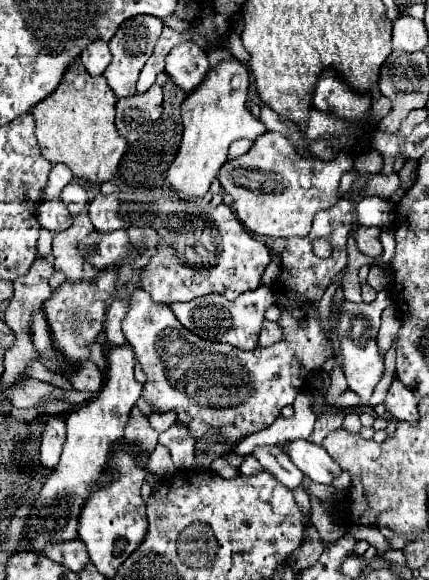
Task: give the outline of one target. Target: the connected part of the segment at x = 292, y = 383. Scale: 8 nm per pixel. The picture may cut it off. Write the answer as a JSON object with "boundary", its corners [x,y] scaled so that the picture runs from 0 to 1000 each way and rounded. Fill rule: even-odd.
{"boundary":[[[793,341],[774,359],[746,362],[732,376],[727,397],[709,410],[671,410],[667,431],[657,434],[657,469],[639,490],[639,507],[653,528],[653,566],[657,566],[657,586],[625,597],[625,600],[592,600],[592,603],[555,603],[550,597],[517,593],[517,590],[490,590],[476,586],[443,569],[434,569],[387,524],[364,524],[331,497],[312,497],[303,503],[303,534],[298,545],[284,555],[289,579],[298,593],[312,600],[317,621],[340,641],[340,662],[331,672],[331,686],[364,707],[364,710],[392,710],[406,707],[415,717],[415,728],[429,731],[457,759],[471,755],[508,755],[513,766],[541,769],[545,776],[564,755],[578,748],[606,745],[625,738],[648,717],[662,700],[681,700],[695,676],[718,672],[727,662],[727,648],[751,638],[755,624],[779,614],[774,590],[751,566],[741,552],[741,521],[751,507],[774,490],[779,476],[797,469],[811,455],[807,441],[807,414],[830,383],[825,372],[825,352],[811,341]],[[760,410],[779,424],[779,438],[760,448],[727,438],[727,414]]]}

